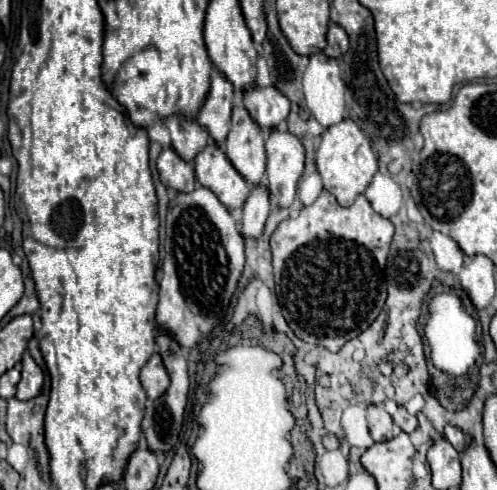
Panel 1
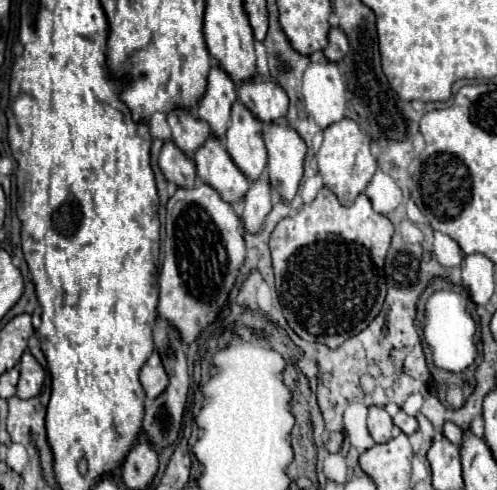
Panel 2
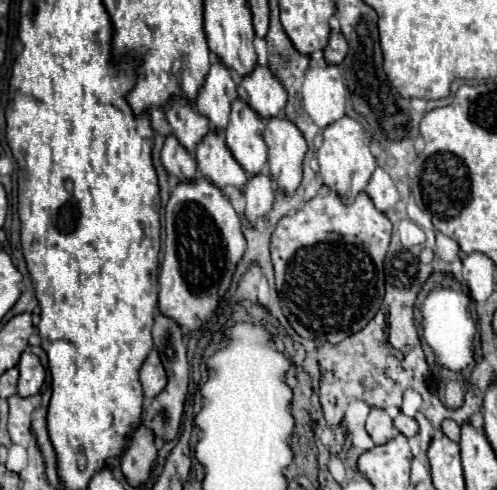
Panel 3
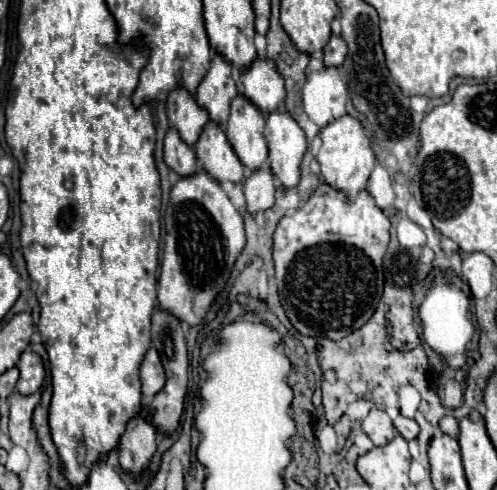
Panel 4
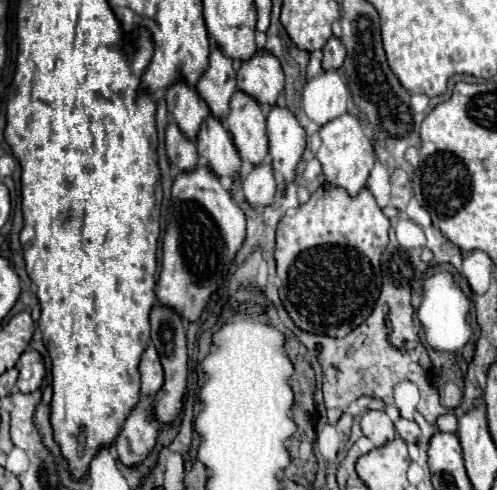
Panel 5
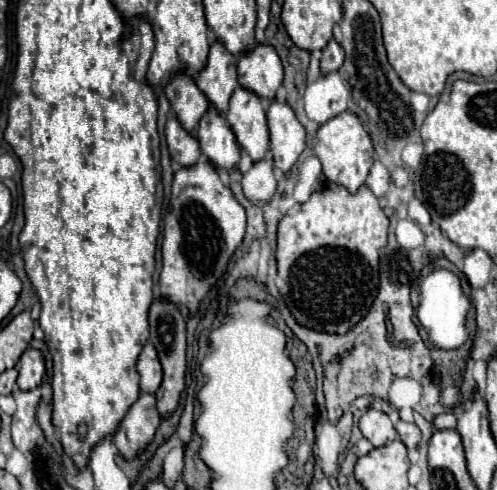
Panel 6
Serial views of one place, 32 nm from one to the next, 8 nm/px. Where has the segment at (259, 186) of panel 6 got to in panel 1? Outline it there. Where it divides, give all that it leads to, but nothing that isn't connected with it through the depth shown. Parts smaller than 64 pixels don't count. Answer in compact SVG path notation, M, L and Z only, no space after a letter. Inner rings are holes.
M264 186L252 188L252 192L244 204L240 234L244 238L260 238L264 232L264 224L266 224L268 214L270 214L268 190Z

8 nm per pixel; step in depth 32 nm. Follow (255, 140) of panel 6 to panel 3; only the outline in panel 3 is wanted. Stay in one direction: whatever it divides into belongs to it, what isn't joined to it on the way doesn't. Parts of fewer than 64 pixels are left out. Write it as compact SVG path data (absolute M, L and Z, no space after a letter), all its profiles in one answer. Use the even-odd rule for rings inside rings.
M240 98L234 100L230 124L224 132L226 146L250 176L260 174L266 164L268 154L262 132L264 120L260 120L260 116L256 116L256 112L252 112L252 108L248 108L248 104L244 104Z

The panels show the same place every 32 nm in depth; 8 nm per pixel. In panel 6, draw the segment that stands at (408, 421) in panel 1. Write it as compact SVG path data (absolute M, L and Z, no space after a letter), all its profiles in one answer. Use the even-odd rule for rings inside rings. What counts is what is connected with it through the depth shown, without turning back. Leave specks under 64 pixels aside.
M398 420L398 422L396 422L396 432L398 432L398 436L402 438L402 442L404 442L408 448L418 446L418 442L420 442L420 430L418 430L418 426L416 426L414 422Z

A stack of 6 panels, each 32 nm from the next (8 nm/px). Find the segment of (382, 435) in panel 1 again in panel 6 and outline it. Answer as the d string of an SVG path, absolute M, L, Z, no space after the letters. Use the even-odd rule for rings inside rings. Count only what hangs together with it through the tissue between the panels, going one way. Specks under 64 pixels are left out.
M372 408L362 414L360 430L376 448L384 446L396 438L396 430L394 430L394 424L390 422L390 418L384 412L372 410Z

